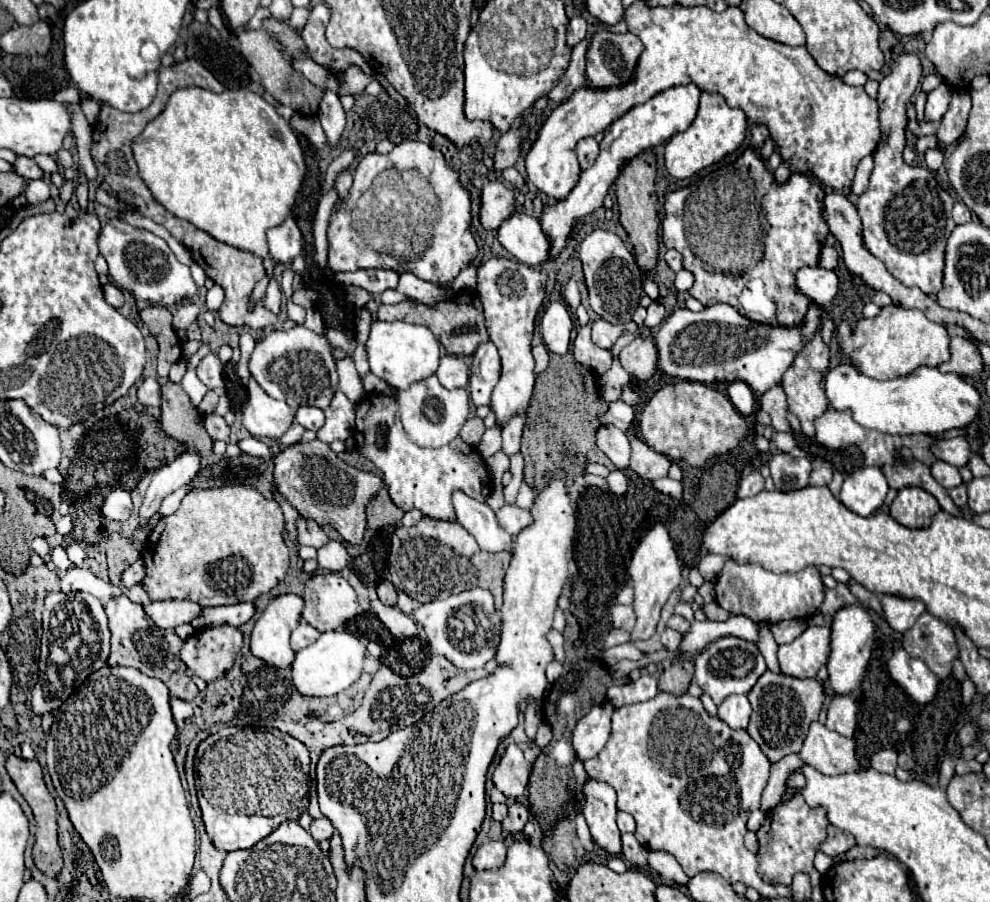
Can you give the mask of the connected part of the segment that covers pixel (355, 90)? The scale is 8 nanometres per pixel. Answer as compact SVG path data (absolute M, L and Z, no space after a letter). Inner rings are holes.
M349 66L345 70L345 84L341 84L339 94L359 94L365 90L365 86L375 80L375 72L373 74L363 74L363 70L359 70L359 66Z

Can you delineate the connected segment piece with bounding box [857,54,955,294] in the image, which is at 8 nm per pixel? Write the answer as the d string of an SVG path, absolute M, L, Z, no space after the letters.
M903 54L897 58L895 68L891 74L879 84L879 120L881 120L881 142L873 154L875 168L871 174L869 188L859 196L857 210L863 220L863 240L867 250L885 262L887 270L905 286L917 286L925 294L937 294L943 284L943 258L945 258L945 246L951 230L955 228L955 222L951 218L953 200L951 196L937 184L933 174L927 168L909 166L903 162L901 152L905 148L905 126L907 126L907 102L911 100L917 84L921 80L921 64L919 58L913 54Z

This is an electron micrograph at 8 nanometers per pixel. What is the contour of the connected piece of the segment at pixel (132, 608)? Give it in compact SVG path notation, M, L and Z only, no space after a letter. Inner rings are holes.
M115 596L105 604L105 612L109 618L109 630L111 630L111 656L109 656L109 664L111 666L131 666L141 670L147 676L159 678L161 682L165 682L171 690L171 696L181 698L191 702L199 690L193 684L185 662L179 656L179 650L183 646L183 640L175 634L175 630L163 630L157 628L155 622L151 622L151 618L145 614L143 606L129 602L129 598L125 596Z

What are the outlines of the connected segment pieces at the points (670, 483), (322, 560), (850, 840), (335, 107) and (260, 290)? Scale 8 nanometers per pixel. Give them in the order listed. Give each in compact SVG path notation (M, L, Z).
M661 478L661 480L655 480L655 482L653 482L653 486L655 486L659 492L673 496L675 500L681 500L681 496L683 496L683 484L681 484L681 482L677 482L677 480Z
M331 540L323 548L319 548L319 558L317 560L319 560L319 568L329 570L329 572L339 572L339 570L343 570L347 566L349 554L347 554L343 544Z
M829 826L827 832L829 832L827 840L819 846L819 850L823 854L835 858L835 856L841 856L841 854L845 854L847 850L851 850L855 846L855 838L851 834L847 834L845 830L839 830L835 826Z
M325 92L317 118L319 118L319 122L321 122L323 130L325 130L327 144L331 148L335 148L339 144L339 138L341 138L343 128L345 128L345 110L343 110L337 94Z
M265 275L263 279L261 279L259 282L257 282L257 284L255 284L255 287L251 295L251 302L249 303L249 308L253 309L258 298L263 297L268 286L269 280L269 276Z

